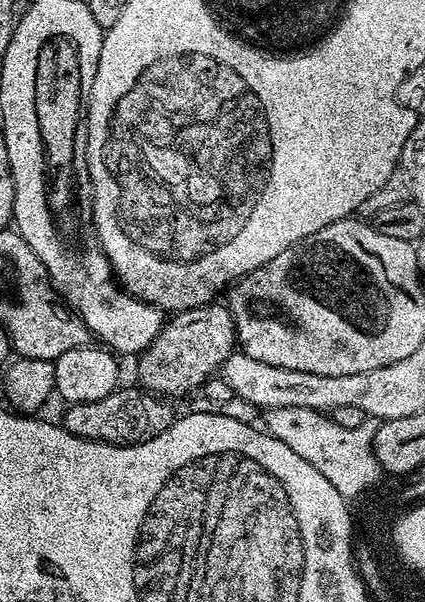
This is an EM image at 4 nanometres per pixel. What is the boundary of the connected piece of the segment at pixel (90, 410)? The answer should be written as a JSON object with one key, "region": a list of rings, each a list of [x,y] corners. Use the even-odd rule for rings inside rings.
{"region":[[[118,387],[106,399],[94,399],[94,403],[69,404],[62,424],[70,435],[87,441],[100,441],[103,445],[137,445],[154,439],[172,427],[174,412],[167,400],[139,387]]]}

